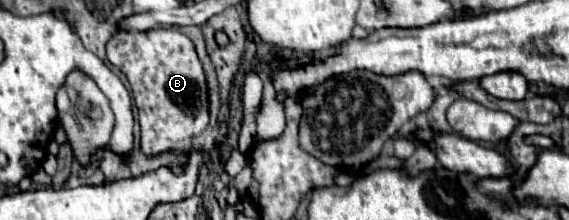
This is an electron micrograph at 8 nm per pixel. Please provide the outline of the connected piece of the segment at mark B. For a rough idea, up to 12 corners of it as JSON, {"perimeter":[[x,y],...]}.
{"perimeter":[[177,27],[117,31],[147,157],[209,125],[193,41]]}

